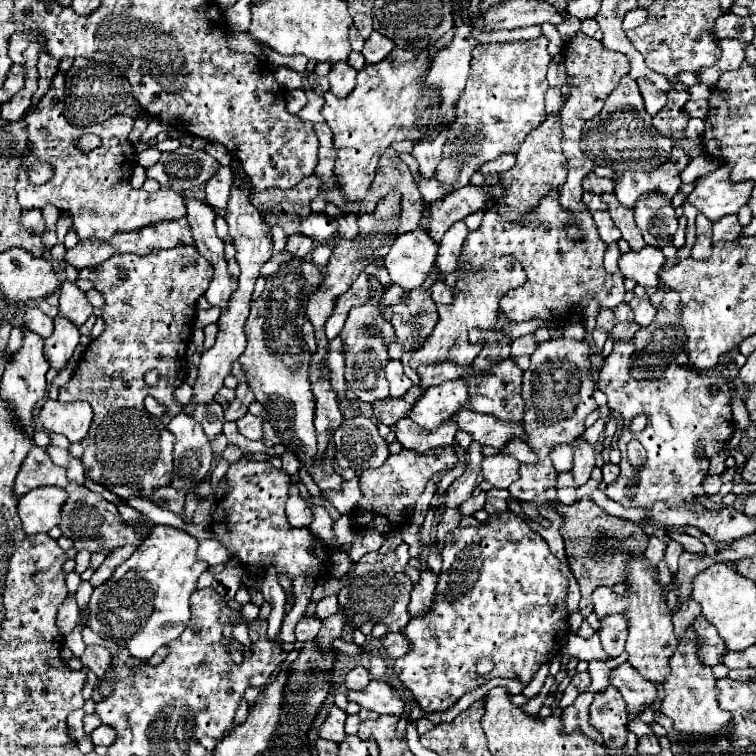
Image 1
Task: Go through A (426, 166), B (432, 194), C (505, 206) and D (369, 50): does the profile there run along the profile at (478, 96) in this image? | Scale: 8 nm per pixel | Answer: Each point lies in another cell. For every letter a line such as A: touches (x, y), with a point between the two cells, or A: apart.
A: touches (441, 151)
B: touches (440, 185)
C: touches (528, 134)
D: apart

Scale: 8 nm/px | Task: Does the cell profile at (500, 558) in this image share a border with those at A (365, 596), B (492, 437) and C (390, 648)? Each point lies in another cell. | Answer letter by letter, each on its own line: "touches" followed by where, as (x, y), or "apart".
A: touches (406, 624)
B: apart
C: touches (407, 647)

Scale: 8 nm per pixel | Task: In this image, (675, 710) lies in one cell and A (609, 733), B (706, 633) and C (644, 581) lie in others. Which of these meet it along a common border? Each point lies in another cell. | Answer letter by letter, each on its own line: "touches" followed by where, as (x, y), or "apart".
A: apart
B: touches (697, 648)
C: touches (668, 662)

